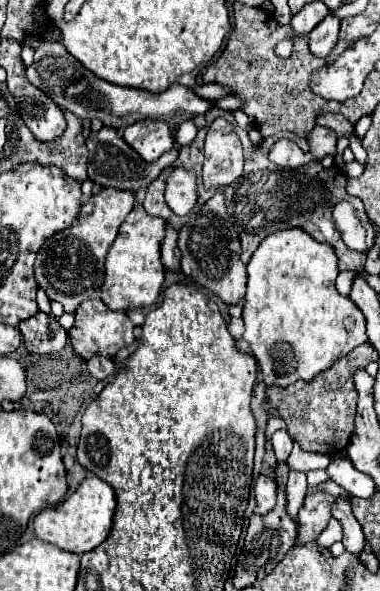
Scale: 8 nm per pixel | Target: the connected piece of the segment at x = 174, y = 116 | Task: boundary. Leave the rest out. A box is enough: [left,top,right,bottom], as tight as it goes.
[28,43,210,129]

